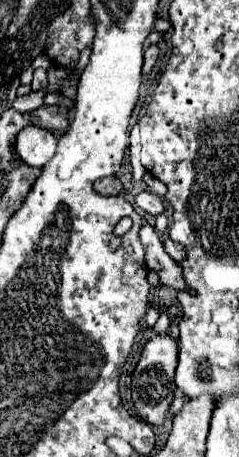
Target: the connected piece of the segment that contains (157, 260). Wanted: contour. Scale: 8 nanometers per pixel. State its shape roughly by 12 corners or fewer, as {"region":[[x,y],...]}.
{"region":[[144,220],[140,242],[144,260],[164,286],[184,290],[182,270]]}

